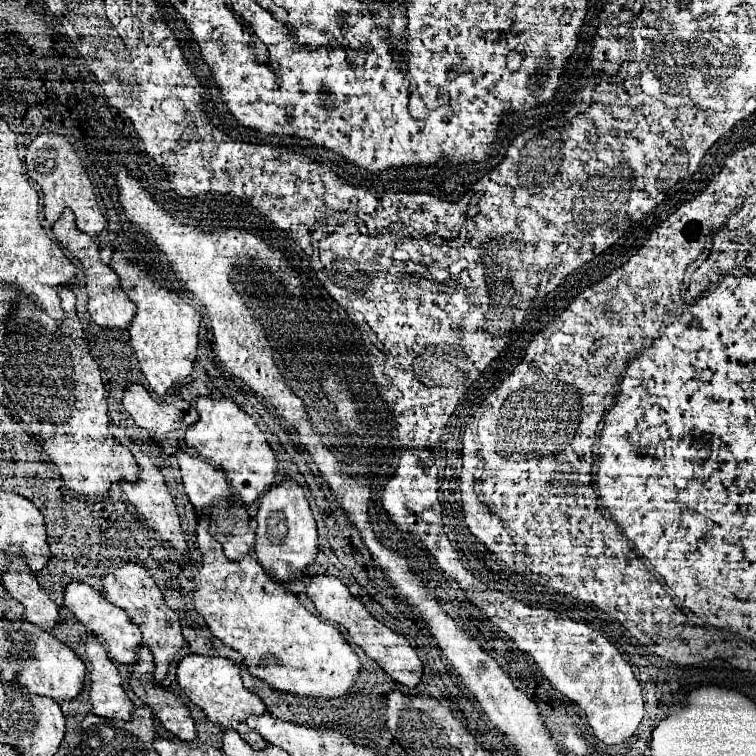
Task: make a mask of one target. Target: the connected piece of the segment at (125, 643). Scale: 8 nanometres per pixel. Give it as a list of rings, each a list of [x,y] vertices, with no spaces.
[[[72,581],[66,591],[64,591],[64,605],[74,613],[74,617],[84,623],[92,633],[100,635],[106,645],[108,645],[108,653],[114,661],[118,663],[134,663],[136,661],[136,653],[134,653],[134,647],[138,647],[142,643],[142,635],[140,635],[140,629],[130,621],[130,617],[126,615],[126,611],[122,611],[120,607],[108,603],[96,589],[92,589],[90,585],[86,583],[80,583],[80,581]]]

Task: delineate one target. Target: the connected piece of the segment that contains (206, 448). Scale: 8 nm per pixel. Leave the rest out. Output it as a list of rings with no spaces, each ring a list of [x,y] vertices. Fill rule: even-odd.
[[[198,397],[194,403],[200,419],[196,421],[196,425],[190,425],[186,429],[184,443],[190,451],[214,465],[214,469],[220,469],[228,475],[228,481],[234,487],[234,495],[240,501],[253,502],[261,498],[274,483],[282,481],[282,475],[278,475],[278,461],[274,449],[270,449],[266,435],[258,429],[256,421],[246,411],[242,411],[230,399]]]

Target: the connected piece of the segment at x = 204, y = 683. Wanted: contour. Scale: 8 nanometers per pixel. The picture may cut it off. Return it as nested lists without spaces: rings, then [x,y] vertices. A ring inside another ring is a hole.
[[[190,653],[178,663],[176,679],[178,679],[184,695],[194,705],[198,705],[212,723],[238,731],[242,735],[242,739],[246,739],[256,749],[264,747],[264,739],[260,735],[258,735],[258,739],[254,739],[256,733],[252,733],[252,729],[246,725],[246,719],[250,715],[266,713],[266,707],[258,695],[254,695],[252,691],[248,691],[244,687],[242,677],[240,677],[240,669],[234,661],[224,659],[224,657],[206,657],[206,655]]]

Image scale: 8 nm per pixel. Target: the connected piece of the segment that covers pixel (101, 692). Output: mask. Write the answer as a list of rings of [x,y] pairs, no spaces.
[[[94,635],[86,641],[86,657],[90,661],[90,703],[92,713],[108,719],[132,719],[132,701],[124,693],[120,673],[110,661],[102,643]]]

